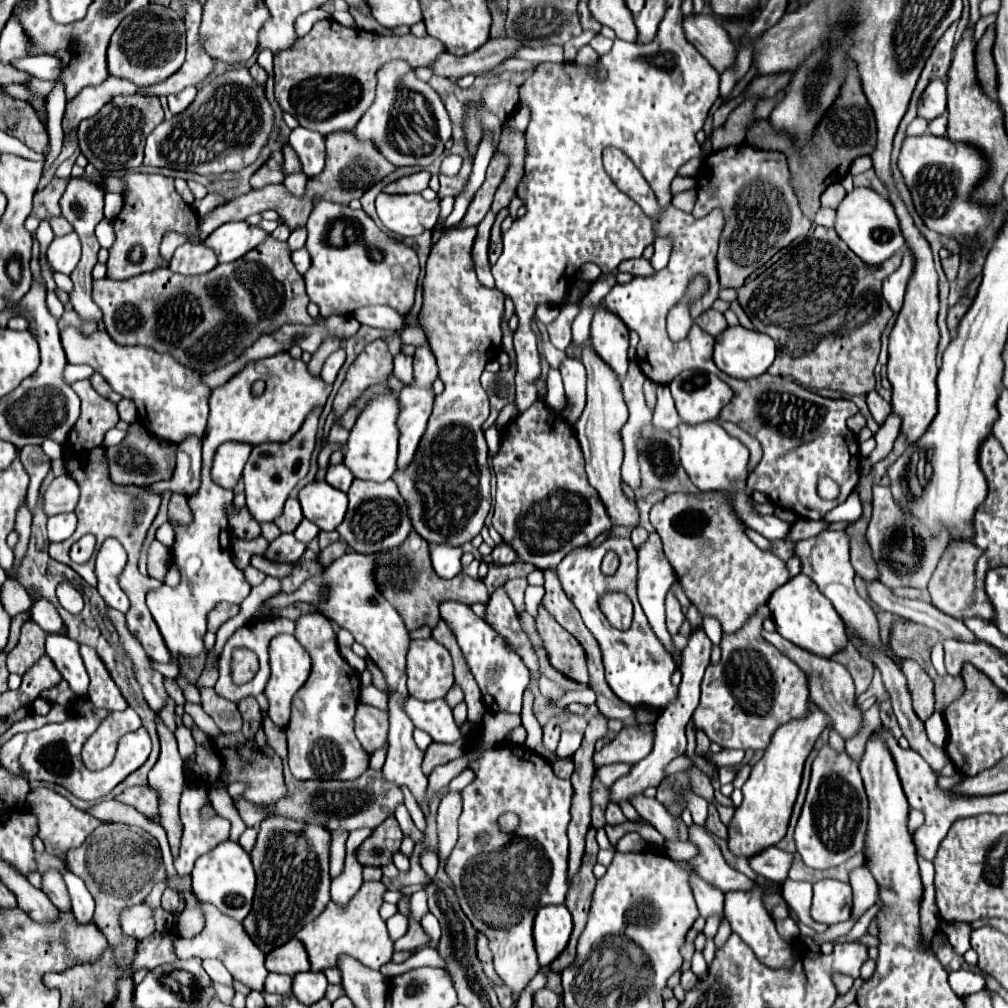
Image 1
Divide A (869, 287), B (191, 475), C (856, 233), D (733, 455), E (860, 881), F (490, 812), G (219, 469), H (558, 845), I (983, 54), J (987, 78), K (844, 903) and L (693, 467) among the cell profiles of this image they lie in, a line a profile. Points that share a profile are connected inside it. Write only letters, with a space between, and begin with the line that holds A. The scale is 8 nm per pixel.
A
B
C
D L
E
F H
G
I J
K

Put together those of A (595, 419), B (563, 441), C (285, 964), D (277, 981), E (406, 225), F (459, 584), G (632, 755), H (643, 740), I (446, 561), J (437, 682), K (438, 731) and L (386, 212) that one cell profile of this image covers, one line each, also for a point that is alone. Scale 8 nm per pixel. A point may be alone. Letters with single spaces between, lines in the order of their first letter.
A
B
C
D
E L
F
G H
I
J
K

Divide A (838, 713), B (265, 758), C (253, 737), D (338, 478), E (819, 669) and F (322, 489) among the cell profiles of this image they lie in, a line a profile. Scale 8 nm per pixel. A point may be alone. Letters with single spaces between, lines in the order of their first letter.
A E
B C
D
F

